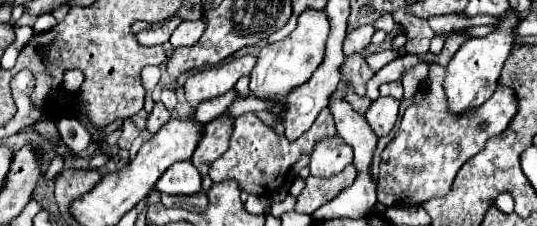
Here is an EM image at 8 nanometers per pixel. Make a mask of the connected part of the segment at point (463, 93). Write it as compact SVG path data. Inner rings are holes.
M516 16L500 18L496 32L492 32L490 36L484 36L484 38L470 38L448 62L446 78L444 78L444 92L446 92L450 114L462 114L472 108L478 108L494 94L494 90L498 86L496 84L498 74L500 74L506 58L510 56L510 50L514 44L512 28L518 26L518 22L520 20Z

